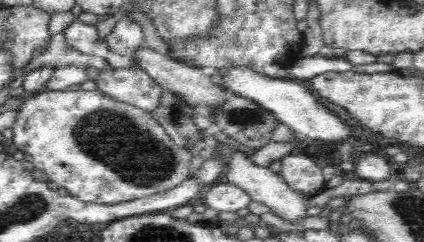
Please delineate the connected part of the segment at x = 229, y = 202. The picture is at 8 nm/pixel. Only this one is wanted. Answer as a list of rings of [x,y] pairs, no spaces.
[[[224,181],[211,185],[204,191],[204,195],[202,202],[206,202],[205,206],[219,213],[238,212],[253,201],[246,191]]]

